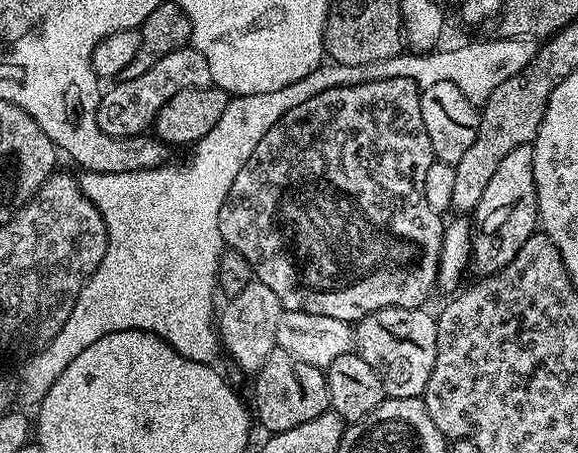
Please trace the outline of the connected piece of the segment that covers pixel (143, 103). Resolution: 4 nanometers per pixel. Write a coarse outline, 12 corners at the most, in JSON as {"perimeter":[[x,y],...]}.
{"perimeter":[[186,47],[102,92],[97,122],[139,137],[171,95],[213,85]]}

